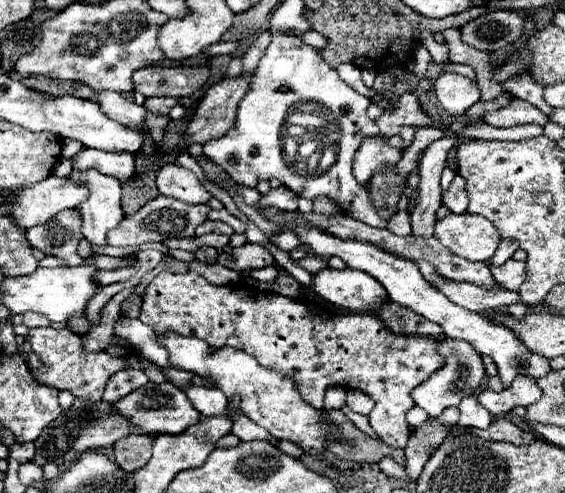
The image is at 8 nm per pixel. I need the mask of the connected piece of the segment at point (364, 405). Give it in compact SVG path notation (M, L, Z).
M349 391L347 393L347 405L355 411L355 413L371 413L373 409L373 401L369 399L369 395L365 395L363 391Z

